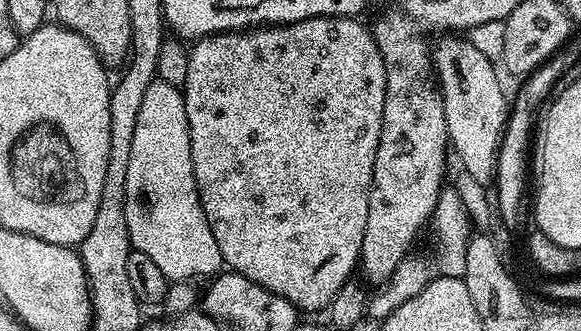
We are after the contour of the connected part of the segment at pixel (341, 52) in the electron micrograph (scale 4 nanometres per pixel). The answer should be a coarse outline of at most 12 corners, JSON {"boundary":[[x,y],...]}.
{"boundary":[[352,16],[193,41],[223,265],[303,313],[362,259],[386,67]]}

